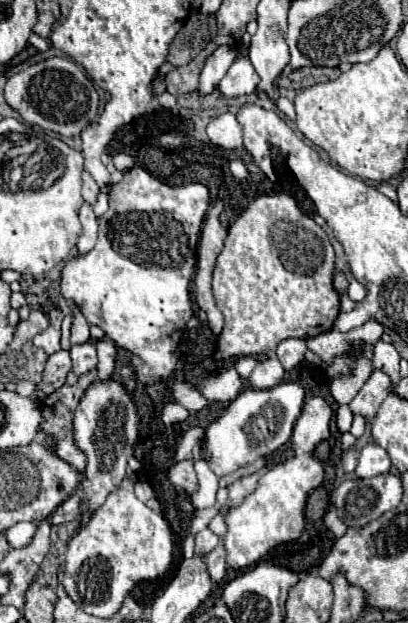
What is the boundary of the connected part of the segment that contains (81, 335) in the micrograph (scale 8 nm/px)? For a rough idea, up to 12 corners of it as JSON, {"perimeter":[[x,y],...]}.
{"perimeter":[[76,310],[74,326],[70,334],[72,344],[82,344],[90,340],[88,322]]}

